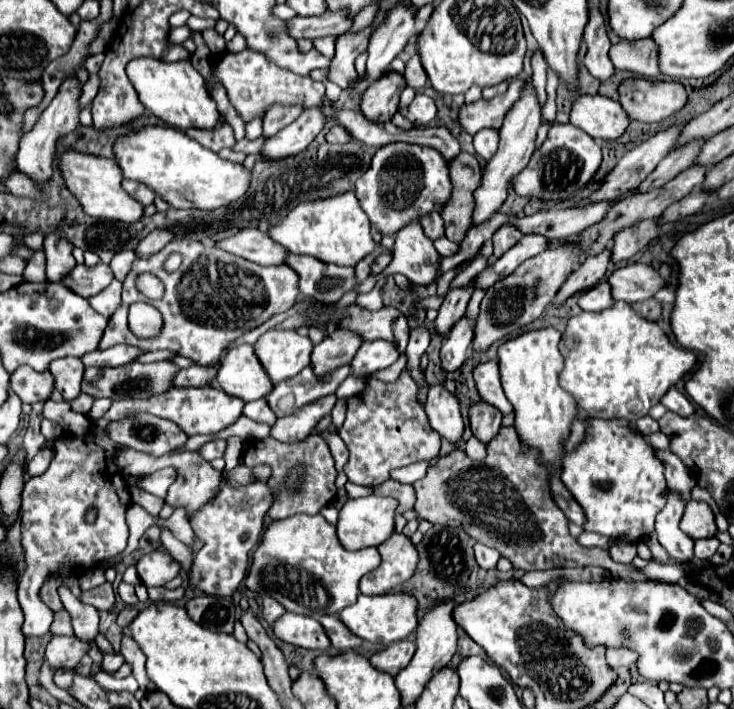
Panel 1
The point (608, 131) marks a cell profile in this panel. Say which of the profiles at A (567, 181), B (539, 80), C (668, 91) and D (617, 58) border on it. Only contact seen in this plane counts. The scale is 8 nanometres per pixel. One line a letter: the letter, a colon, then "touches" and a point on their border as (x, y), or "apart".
A: touches (584, 132)
B: apart
C: touches (624, 110)
D: apart

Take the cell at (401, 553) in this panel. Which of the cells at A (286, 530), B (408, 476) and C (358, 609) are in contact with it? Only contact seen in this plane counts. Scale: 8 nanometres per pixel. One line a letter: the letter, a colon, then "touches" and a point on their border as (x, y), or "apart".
A: touches (370, 570)
B: apart
C: touches (377, 594)

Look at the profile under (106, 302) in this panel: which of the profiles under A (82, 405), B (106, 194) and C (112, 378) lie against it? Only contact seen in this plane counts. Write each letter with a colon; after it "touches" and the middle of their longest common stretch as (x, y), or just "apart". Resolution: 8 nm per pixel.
A: apart
B: apart
C: apart

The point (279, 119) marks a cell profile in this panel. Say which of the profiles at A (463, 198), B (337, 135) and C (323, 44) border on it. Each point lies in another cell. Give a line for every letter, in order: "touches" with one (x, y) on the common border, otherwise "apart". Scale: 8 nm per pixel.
A: apart
B: apart
C: apart

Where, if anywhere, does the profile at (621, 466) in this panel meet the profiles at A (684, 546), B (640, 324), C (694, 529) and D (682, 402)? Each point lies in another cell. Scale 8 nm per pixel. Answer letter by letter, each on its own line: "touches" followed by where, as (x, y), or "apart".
A: touches (660, 511)
B: touches (612, 418)
C: apart
D: apart

